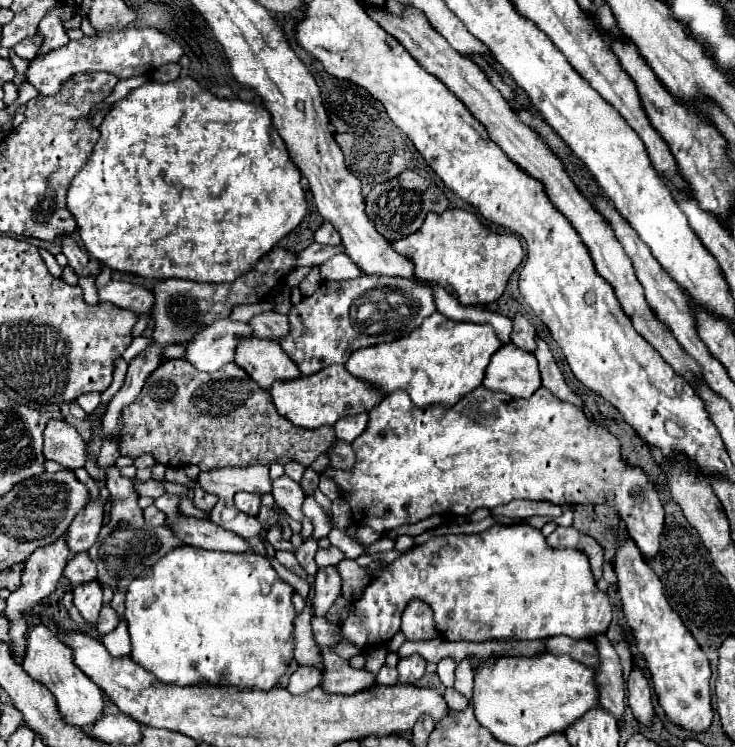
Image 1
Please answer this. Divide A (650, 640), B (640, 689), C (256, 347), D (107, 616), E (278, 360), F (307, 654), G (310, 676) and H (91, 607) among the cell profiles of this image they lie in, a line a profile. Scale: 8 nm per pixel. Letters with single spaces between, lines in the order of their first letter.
A
B
C E
D
F
G
H

